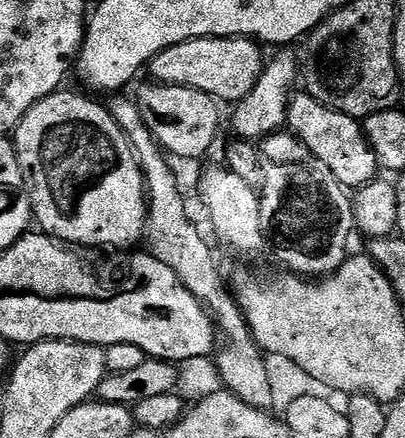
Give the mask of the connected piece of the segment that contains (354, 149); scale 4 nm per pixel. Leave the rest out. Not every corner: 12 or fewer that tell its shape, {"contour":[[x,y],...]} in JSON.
{"contour":[[292,97],[290,133],[340,187],[376,181],[360,119]]}

